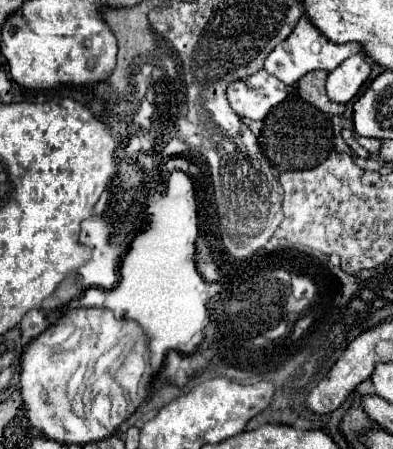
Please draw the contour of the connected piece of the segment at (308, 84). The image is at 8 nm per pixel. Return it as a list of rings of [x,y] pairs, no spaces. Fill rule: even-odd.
[[[310,71],[306,77],[298,81],[298,93],[304,101],[318,107],[326,115],[342,115],[346,107],[340,103],[332,103],[326,95],[326,89],[324,89],[326,77],[328,77],[328,71]]]

